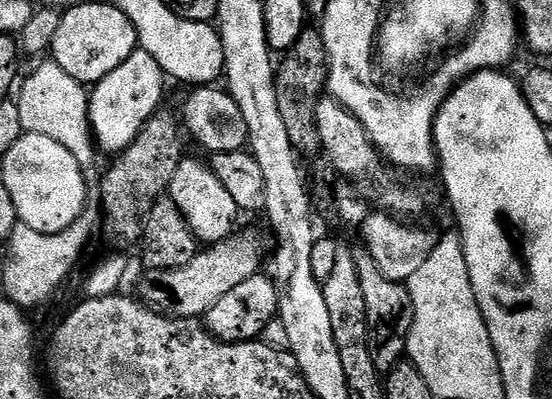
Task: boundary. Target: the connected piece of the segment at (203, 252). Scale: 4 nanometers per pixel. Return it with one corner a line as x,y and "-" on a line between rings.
240,231
223,239
220,243
214,243
205,246
203,249
197,250
196,256
190,260
185,267
170,267
167,269
152,269
147,272
148,276
140,283
139,298
143,300
152,310
160,312
162,315
169,316
173,319
200,319
207,316
216,302
226,293
230,293
230,289
242,285
242,281
246,281
250,277
261,274
263,265
266,263
266,255
264,259
264,239
256,231

